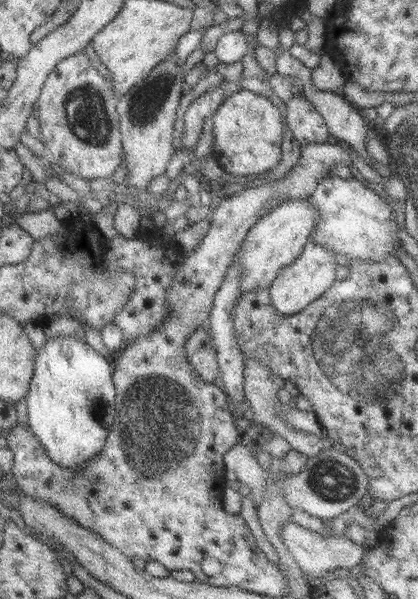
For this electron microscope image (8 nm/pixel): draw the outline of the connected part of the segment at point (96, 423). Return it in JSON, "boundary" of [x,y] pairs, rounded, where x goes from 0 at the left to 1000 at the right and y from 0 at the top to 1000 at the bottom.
{"boundary":[[[115,563],[100,584],[86,586],[84,614],[69,643],[67,706],[74,721],[100,741],[120,771],[158,785],[196,785],[220,763],[246,753],[278,698],[278,648],[268,636],[268,599],[246,594],[206,571],[179,563]]]}

